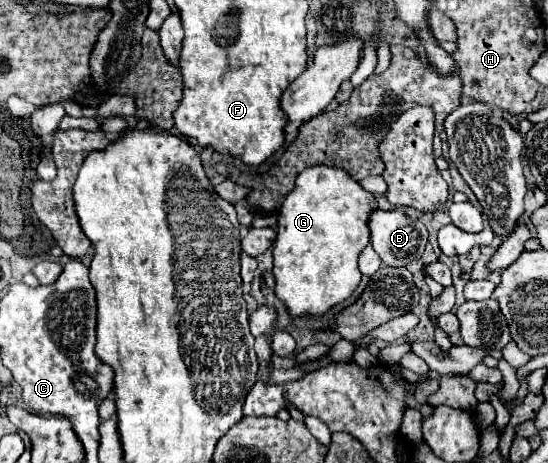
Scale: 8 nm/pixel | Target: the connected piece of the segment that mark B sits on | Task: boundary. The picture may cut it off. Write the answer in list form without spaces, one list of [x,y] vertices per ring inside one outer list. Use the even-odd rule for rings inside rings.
[[[401,211],[371,213],[371,243],[385,265],[405,267],[421,259],[427,245],[427,229],[421,221],[407,217]]]

